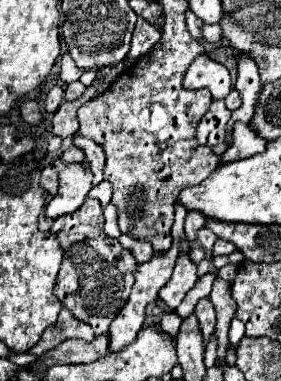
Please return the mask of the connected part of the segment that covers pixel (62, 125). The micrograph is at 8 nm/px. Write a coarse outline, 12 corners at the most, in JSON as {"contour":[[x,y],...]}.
{"contour":[[89,86],[83,98],[63,102],[53,114],[53,134],[75,136],[79,128],[77,108],[91,100],[95,88]]}

